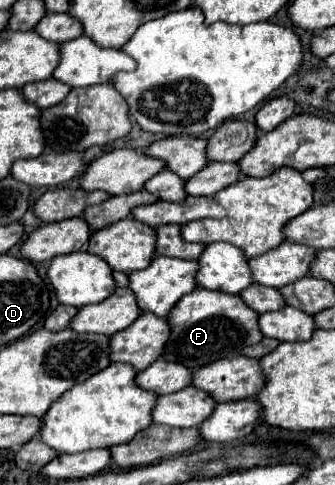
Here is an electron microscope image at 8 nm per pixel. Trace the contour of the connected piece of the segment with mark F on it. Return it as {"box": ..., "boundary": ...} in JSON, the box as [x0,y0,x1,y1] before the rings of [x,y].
{"box":[161,288,263,370],"boundary":[[[195,288],[185,294],[169,312],[167,322],[171,326],[171,336],[163,348],[161,360],[167,362],[183,362],[185,368],[193,370],[205,366],[207,362],[233,358],[241,352],[241,348],[257,344],[263,336],[259,336],[259,328],[255,328],[255,310],[247,308],[239,296],[223,294],[215,290]]]}

